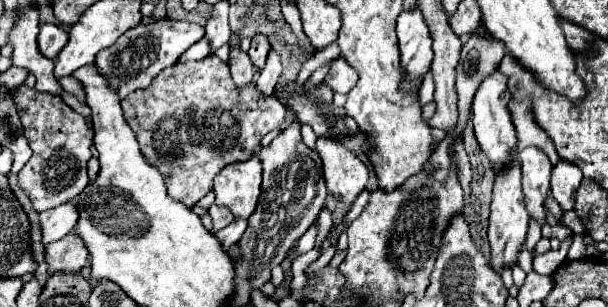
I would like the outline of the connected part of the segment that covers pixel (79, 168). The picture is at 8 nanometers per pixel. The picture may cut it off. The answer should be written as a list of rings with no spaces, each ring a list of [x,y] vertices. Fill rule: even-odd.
[[[20,86],[16,90],[18,108],[22,112],[24,136],[32,148],[32,158],[18,172],[18,186],[26,192],[32,202],[32,208],[42,212],[76,198],[84,186],[90,182],[86,174],[86,162],[90,160],[92,128],[86,120],[68,108],[58,96],[38,92],[34,88]],[[46,176],[46,186],[44,186]]]

